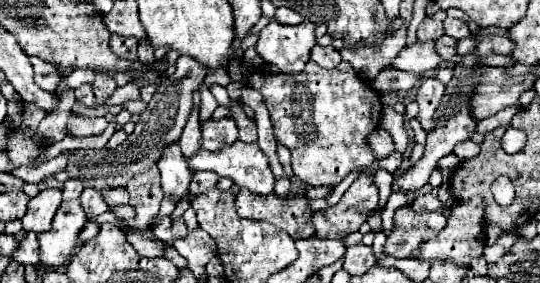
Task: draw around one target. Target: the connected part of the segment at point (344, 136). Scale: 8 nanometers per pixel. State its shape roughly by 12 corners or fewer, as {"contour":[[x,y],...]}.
{"contour":[[348,61],[252,71],[294,175],[336,187],[376,159],[380,93]]}

